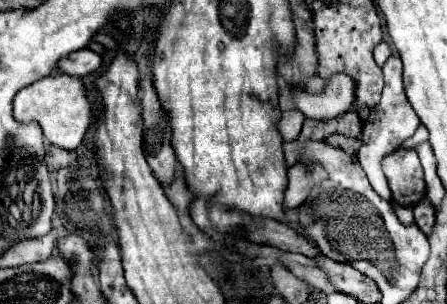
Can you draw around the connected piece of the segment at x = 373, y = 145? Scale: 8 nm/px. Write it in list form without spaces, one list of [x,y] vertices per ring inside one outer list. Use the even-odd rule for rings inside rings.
[[[392,55],[392,57],[384,63],[382,71],[384,71],[384,83],[386,83],[386,85],[384,85],[380,103],[378,103],[378,105],[370,111],[370,115],[368,115],[368,123],[366,123],[366,129],[364,129],[364,143],[362,143],[360,151],[358,151],[358,161],[360,161],[362,169],[366,171],[370,183],[372,183],[372,187],[374,187],[374,191],[376,191],[380,197],[384,197],[384,199],[390,201],[388,181],[386,181],[386,177],[382,169],[380,169],[380,161],[382,161],[384,155],[388,155],[388,153],[392,153],[394,149],[398,149],[404,142],[404,139],[408,139],[408,137],[414,135],[414,131],[416,131],[418,125],[420,125],[420,119],[418,119],[418,115],[414,113],[414,109],[412,109],[412,105],[408,103],[408,97],[406,97],[406,93],[404,93],[404,85],[402,85],[402,61],[400,61],[400,57]]]

